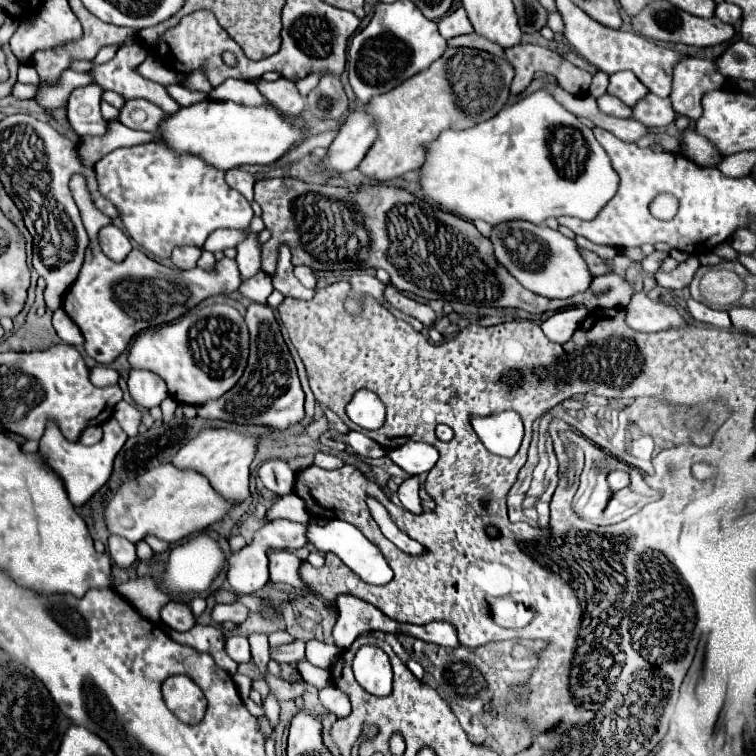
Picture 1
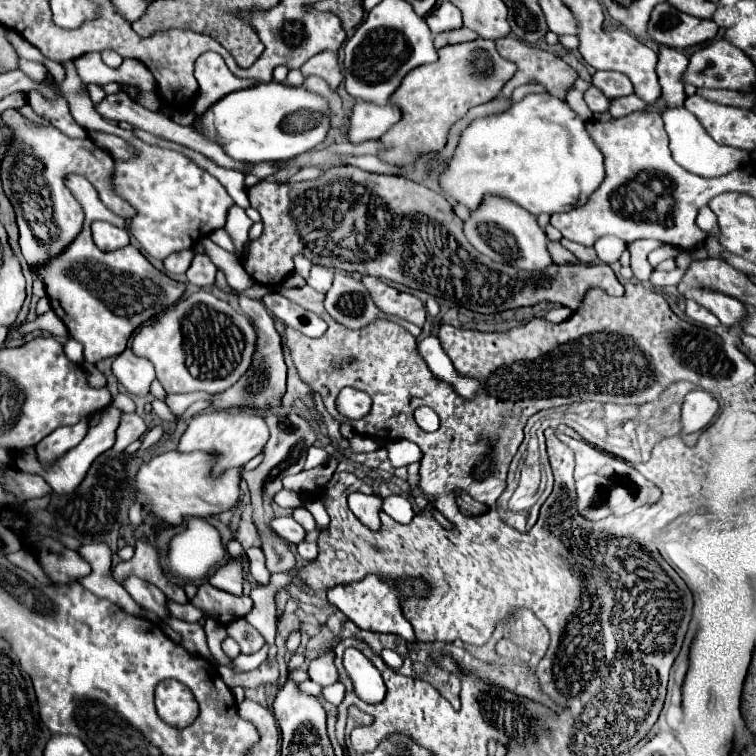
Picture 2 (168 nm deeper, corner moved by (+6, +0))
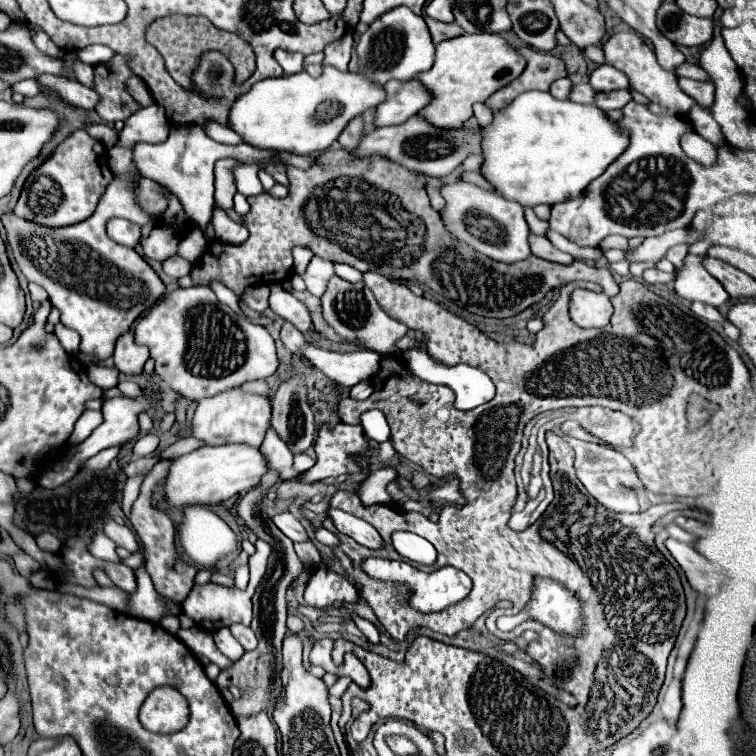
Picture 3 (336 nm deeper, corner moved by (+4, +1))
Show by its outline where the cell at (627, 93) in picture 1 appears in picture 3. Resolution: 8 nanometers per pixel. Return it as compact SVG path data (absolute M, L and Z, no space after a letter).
M602 64L590 74L590 86L596 92L610 92L610 90L628 88L628 76L610 64Z

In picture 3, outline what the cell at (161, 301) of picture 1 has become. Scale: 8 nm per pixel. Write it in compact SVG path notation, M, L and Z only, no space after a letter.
M114 146L108 152L108 166L114 180L108 184L94 214L78 224L50 230L16 218L14 212L2 216L20 272L28 282L36 282L48 292L52 306L60 310L60 322L80 334L80 352L94 354L98 360L110 358L116 338L128 332L132 322L164 294L162 280L146 260L134 248L120 246L106 236L106 222L110 218L123 217L139 226L152 224L152 216L136 200L134 188L140 172L134 164L132 150Z

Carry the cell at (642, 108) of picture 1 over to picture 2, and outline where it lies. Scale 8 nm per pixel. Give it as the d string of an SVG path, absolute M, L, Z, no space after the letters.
M628 95L628 97L622 97L622 99L610 101L610 115L618 119L618 117L626 117L634 111L644 111L646 107L648 107L648 103L638 99L638 95Z

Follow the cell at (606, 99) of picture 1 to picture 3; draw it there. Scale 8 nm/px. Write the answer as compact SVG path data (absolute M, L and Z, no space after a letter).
M576 84L572 86L572 94L568 96L570 102L580 102L580 104L590 104L594 102L594 90L590 84Z

